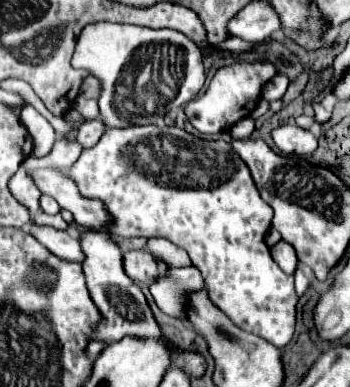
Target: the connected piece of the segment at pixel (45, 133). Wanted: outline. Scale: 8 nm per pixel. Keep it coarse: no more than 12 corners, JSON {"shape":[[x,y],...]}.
{"shape":[[24,107],[22,123],[34,137],[34,153],[44,157],[56,139],[54,127],[34,107]]}

